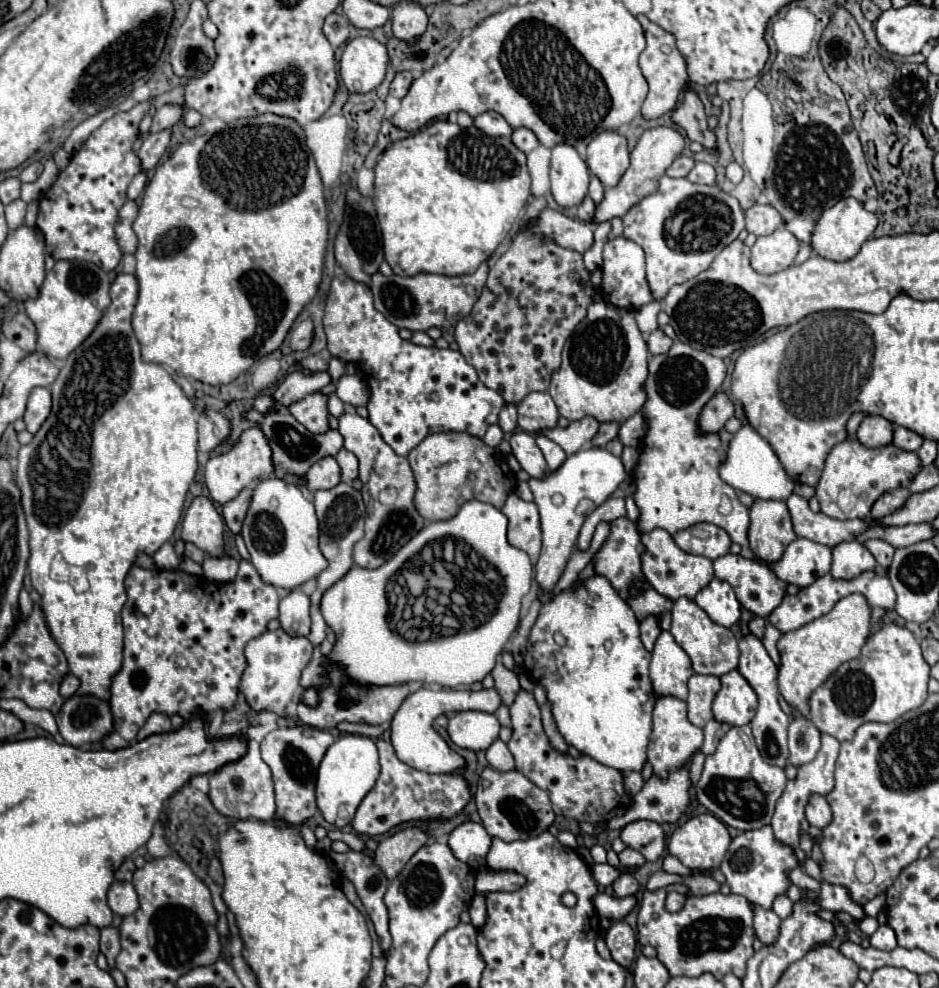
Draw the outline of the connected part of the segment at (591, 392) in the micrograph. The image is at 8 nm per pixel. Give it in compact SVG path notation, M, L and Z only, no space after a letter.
M598 300L588 306L586 318L574 328L572 336L568 338L562 352L562 366L552 374L552 384L548 388L548 394L556 402L558 412L570 422L580 420L584 416L592 416L602 424L624 422L626 418L636 414L646 402L646 392L642 388L646 376L648 376L648 348L642 332L636 326L634 312L616 308L606 300Z

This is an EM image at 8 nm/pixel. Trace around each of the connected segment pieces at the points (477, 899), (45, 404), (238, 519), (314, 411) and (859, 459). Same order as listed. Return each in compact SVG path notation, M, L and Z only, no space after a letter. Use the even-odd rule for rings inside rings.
M476 894L472 898L472 904L470 904L470 918L472 918L472 924L476 928L482 928L484 922L486 922L486 900L484 896Z
M34 388L30 398L28 398L28 408L24 414L24 422L26 422L26 430L36 434L38 428L42 426L42 422L48 418L50 414L50 390L48 388Z
M244 488L234 500L230 500L228 504L224 504L224 522L226 526L238 534L240 528L242 528L242 522L244 522L244 516L248 512L248 506L250 506L250 498L252 498L252 488Z
M322 392L308 394L306 398L288 406L288 412L312 434L324 434L328 430L326 416L328 412L328 396Z
M846 438L844 442L838 442L828 454L822 478L816 486L816 498L820 502L820 510L830 518L868 518L872 504L884 492L890 492L900 486L908 488L920 470L922 464L916 452L906 452L894 444L866 448L856 438Z

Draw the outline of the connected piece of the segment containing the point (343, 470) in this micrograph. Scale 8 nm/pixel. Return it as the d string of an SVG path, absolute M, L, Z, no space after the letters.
M340 450L336 456L336 462L340 464L340 474L342 474L342 482L346 484L352 484L354 478L358 478L358 458L348 452L348 450Z

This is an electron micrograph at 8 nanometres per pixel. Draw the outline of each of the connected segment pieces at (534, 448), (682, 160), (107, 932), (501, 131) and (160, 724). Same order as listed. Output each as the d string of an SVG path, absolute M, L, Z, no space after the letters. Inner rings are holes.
M516 432L510 438L510 446L512 446L512 454L520 462L522 470L526 470L534 478L542 478L542 474L546 474L548 464L544 460L542 450L536 444L534 434Z
M678 156L678 158L672 162L672 166L666 170L666 174L672 176L672 178L682 178L682 176L686 176L692 168L694 168L694 160L692 160L692 158L688 158L688 156Z
M108 926L108 928L102 928L100 934L102 934L102 938L100 938L100 950L106 956L108 966L114 968L114 958L120 952L120 930L114 928L114 926Z
M484 112L480 116L474 118L474 126L478 130L482 130L484 134L490 134L494 138L498 136L510 136L512 128L508 126L508 122L498 114L498 112Z
M152 714L148 718L148 722L144 724L144 728L138 732L138 740L144 740L144 738L148 738L152 734L166 734L170 730L172 730L172 724L164 714Z

